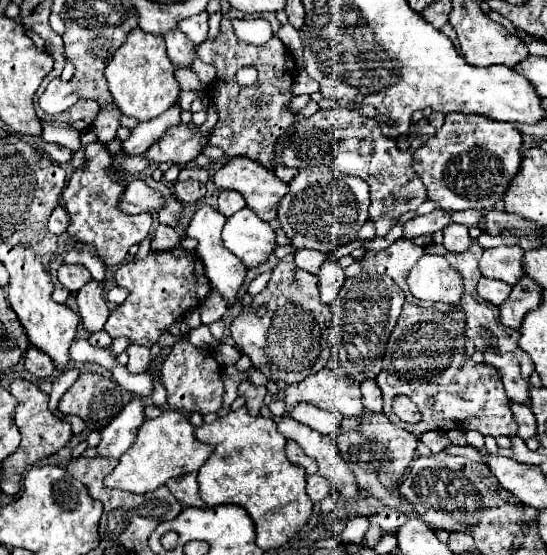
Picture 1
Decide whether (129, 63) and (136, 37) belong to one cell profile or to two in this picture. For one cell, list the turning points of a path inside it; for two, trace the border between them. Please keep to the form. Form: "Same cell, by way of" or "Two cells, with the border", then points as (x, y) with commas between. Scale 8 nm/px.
Same cell, by way of (137, 52)

